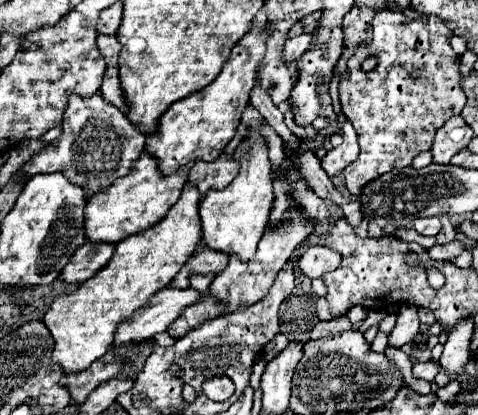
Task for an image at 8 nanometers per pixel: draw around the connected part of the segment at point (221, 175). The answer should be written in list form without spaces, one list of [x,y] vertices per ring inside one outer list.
[[[232,159],[216,160],[214,162],[196,161],[194,167],[190,169],[188,183],[197,187],[204,196],[208,189],[224,189],[238,173],[238,165]]]

